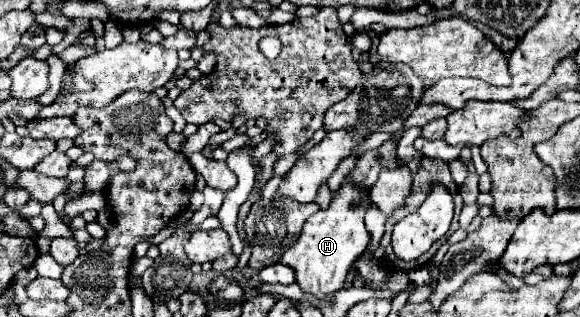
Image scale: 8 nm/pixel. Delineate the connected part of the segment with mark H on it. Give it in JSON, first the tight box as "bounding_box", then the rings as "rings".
{"bounding_box":[280,178,370,300],"rings":[[[344,178],[340,188],[332,194],[330,206],[312,214],[306,220],[300,238],[280,258],[282,264],[294,268],[296,282],[302,292],[314,294],[318,300],[322,300],[330,298],[336,290],[344,286],[350,264],[366,250],[370,242],[370,232],[364,224],[364,216],[370,204],[370,188],[364,188],[350,178]]]}

